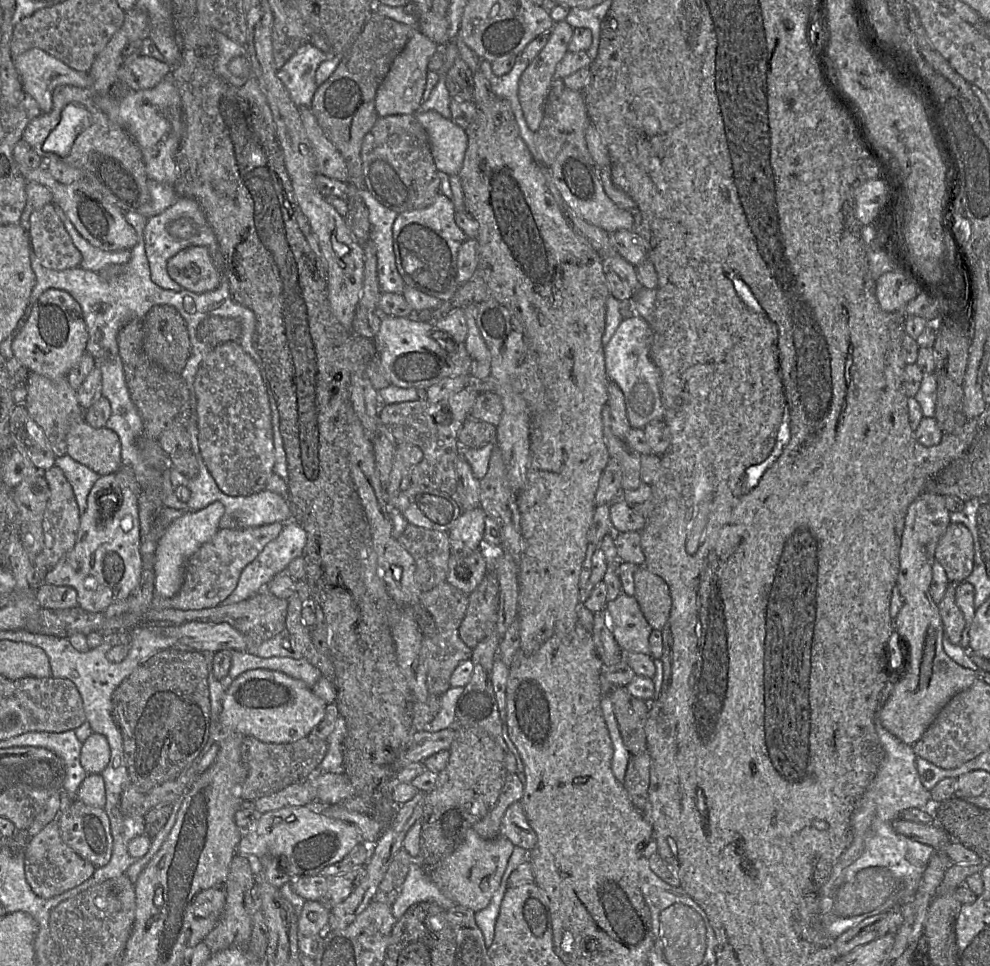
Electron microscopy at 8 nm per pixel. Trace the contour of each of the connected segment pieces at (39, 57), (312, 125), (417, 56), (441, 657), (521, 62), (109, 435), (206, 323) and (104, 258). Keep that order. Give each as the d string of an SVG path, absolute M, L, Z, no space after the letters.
M32 48L13 60L23 90L38 103L42 113L53 107L53 91L66 85L80 88L91 86L88 73L77 72L42 49Z
M299 108L301 120L315 157L317 174L349 183L346 162L334 144L325 136L310 108Z
M415 31L404 49L394 59L389 72L380 84L375 99L375 109L379 117L400 114L414 114L422 103L427 78L427 64L430 57L440 50L435 42Z
M447 581L421 593L419 602L432 616L437 629L435 635L423 635L422 639L422 656L430 695L442 696L451 687L450 679L457 666L472 657L473 649L468 647L459 636L459 627L466 614L469 595Z
M518 56L516 57L516 62L513 68L502 76L495 75L492 71L491 63L486 60L481 60L479 69L488 79L493 93L498 98L505 99L510 102L522 139L526 143L535 160L537 160L542 165L541 158L536 149L534 141L535 132L530 130L527 125L518 97L520 76L529 63L530 62L527 60Z
M84 418L68 431L67 454L99 475L113 473L122 466L118 435L107 428L93 428Z
M207 317L197 328L197 338L215 348L227 342L238 342L242 334L239 321L223 317Z
M54 205L54 208L73 244L81 253L80 268L98 273L107 266L126 265L130 261L131 250L108 252L92 246L79 234L65 212L58 205Z

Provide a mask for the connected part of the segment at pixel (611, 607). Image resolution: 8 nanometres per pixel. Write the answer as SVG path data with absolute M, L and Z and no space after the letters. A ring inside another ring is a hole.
M621 593L613 601L607 602L605 609L608 614L611 630L620 648L629 652L650 655L649 638L653 628L645 619L636 598Z

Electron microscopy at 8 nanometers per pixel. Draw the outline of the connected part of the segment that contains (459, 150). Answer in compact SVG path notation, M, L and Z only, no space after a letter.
M434 110L417 114L416 119L426 130L437 169L459 176L468 146L465 130Z

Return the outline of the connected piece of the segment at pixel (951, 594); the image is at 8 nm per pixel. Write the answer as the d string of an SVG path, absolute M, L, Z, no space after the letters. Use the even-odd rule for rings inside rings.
M949 582L945 594L938 604L943 635L946 635L953 644L960 644L965 627L964 615L955 603L955 589L958 584L958 582Z

